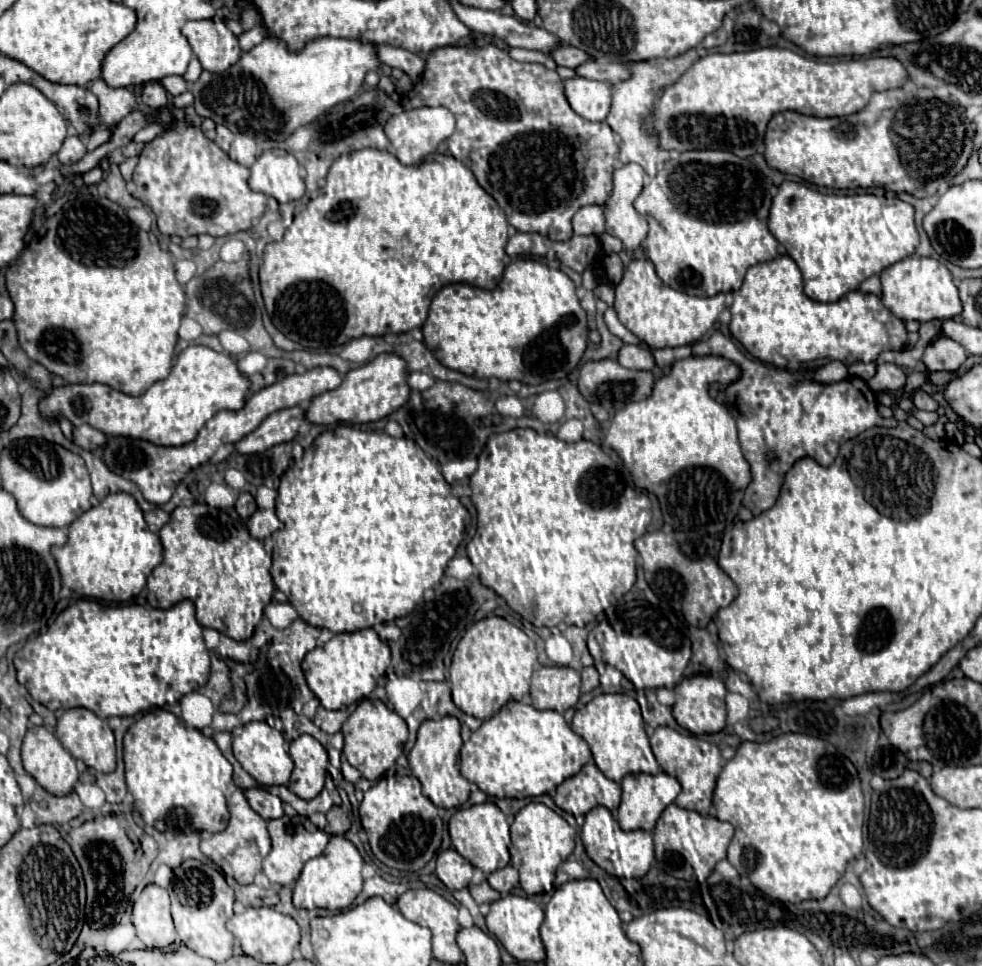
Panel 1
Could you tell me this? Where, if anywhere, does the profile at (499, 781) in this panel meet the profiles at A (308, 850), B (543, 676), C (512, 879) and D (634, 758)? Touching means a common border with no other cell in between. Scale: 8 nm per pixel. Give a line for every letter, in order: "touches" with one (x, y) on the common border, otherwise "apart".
A: apart
B: touches (546, 709)
C: apart
D: touches (582, 738)

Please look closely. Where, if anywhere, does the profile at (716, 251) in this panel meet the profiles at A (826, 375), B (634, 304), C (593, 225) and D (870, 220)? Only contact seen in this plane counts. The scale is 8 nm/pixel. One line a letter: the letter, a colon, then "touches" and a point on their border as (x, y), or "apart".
A: apart
B: touches (675, 288)
C: apart
D: touches (767, 222)

